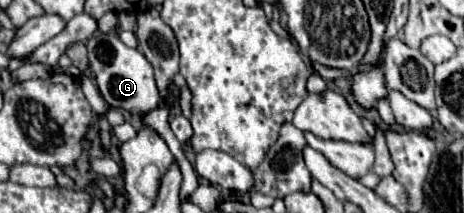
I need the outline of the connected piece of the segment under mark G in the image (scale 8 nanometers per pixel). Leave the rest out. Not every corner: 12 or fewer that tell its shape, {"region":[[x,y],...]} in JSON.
{"region":[[116,32],[88,42],[90,70],[110,108],[160,104],[150,62]]}

